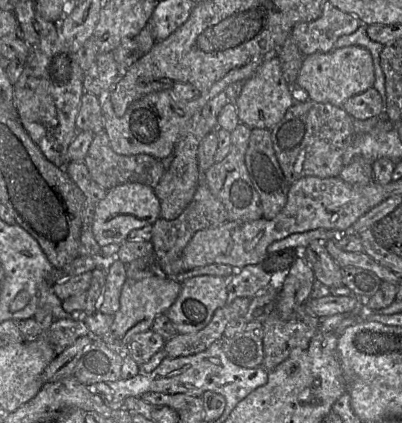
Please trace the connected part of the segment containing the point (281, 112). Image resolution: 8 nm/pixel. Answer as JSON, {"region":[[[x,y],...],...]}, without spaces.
{"region":[[[270,55],[258,71],[249,78],[236,100],[240,123],[251,129],[273,129],[295,104],[292,87],[284,78],[277,55]]]}

